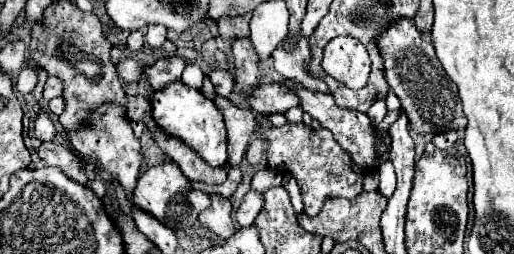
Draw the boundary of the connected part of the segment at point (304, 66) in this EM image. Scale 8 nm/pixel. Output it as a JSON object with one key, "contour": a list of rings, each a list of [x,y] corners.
{"contour":[[[297,41],[297,45],[287,51],[283,47],[283,43],[277,47],[277,53],[273,53],[273,61],[275,61],[275,69],[279,73],[283,73],[285,79],[297,79],[301,81],[307,89],[317,89],[317,91],[329,91],[327,83],[315,77],[309,77],[309,43],[305,41]]]}

